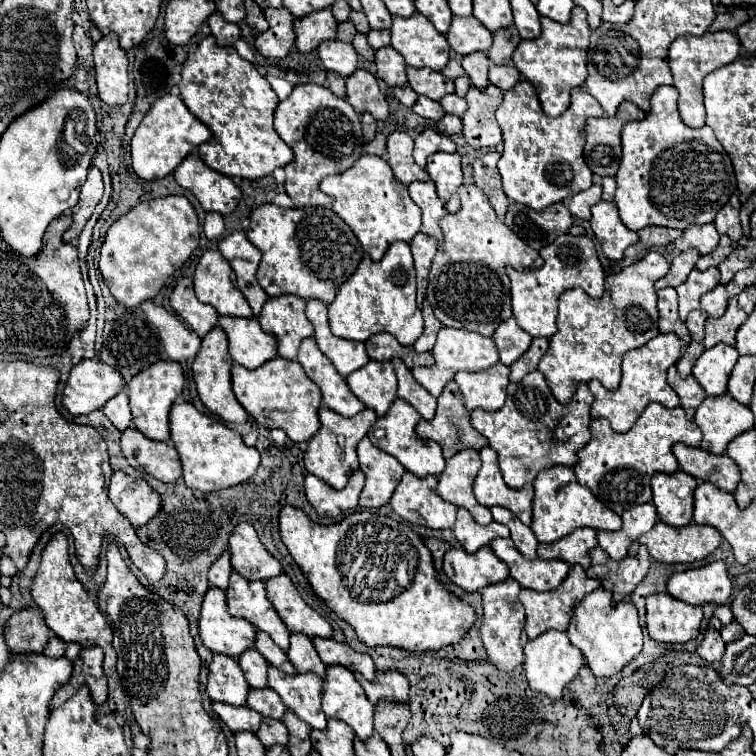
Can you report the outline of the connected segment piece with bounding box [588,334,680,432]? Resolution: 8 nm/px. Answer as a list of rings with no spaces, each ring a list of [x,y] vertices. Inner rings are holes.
[[[658,334],[648,344],[634,348],[624,354],[622,360],[622,380],[616,392],[606,390],[598,380],[588,382],[590,392],[594,394],[594,402],[590,406],[592,418],[606,418],[616,432],[626,432],[634,426],[638,416],[644,412],[644,408],[652,402],[658,402],[666,408],[680,406],[680,400],[676,398],[676,392],[666,382],[666,370],[676,364],[680,358],[680,338],[676,334]]]

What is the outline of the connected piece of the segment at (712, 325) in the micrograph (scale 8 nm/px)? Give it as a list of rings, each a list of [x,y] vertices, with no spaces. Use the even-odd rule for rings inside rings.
[[[736,298],[730,300],[728,304],[728,310],[722,318],[708,318],[706,320],[706,338],[704,338],[704,346],[706,348],[712,348],[716,346],[718,342],[726,342],[730,346],[734,346],[734,336],[736,336],[736,330],[744,324],[748,316],[744,314],[744,310],[740,310]]]

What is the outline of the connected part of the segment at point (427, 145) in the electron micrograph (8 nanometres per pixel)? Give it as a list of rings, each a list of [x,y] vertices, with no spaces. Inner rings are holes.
[[[428,128],[428,130],[420,132],[418,138],[414,140],[414,160],[422,168],[426,168],[426,158],[434,152],[440,152],[440,150],[442,152],[456,152],[456,144],[448,136],[440,134],[436,130]]]

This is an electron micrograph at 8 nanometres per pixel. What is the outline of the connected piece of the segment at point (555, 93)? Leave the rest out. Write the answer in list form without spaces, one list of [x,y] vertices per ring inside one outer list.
[[[578,6],[572,8],[572,16],[568,24],[558,24],[546,16],[540,18],[542,34],[534,40],[522,40],[512,56],[518,72],[536,88],[542,110],[548,116],[560,116],[570,106],[570,90],[574,86],[582,86],[586,80],[586,52],[590,26],[586,22],[584,10]]]

